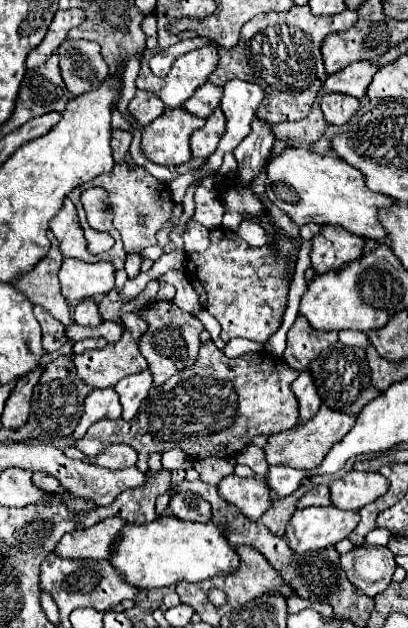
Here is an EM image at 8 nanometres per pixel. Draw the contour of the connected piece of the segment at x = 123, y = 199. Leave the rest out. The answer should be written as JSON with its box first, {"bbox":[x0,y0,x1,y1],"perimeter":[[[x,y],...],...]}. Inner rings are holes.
{"bbox":[68,129,176,253],"perimeter":[[[114,129],[112,131],[112,155],[114,155],[114,171],[110,175],[100,175],[100,177],[94,177],[90,183],[86,185],[80,185],[76,189],[72,189],[68,193],[68,197],[72,199],[72,203],[76,205],[78,209],[78,217],[80,217],[80,223],[82,227],[86,227],[86,213],[84,213],[84,207],[80,203],[80,193],[86,189],[86,187],[92,187],[92,185],[100,185],[108,191],[110,195],[110,203],[114,207],[114,227],[120,231],[122,235],[122,241],[124,241],[124,247],[126,251],[130,253],[138,253],[150,245],[158,245],[156,241],[156,233],[170,221],[170,215],[172,215],[172,207],[176,205],[172,201],[172,195],[168,191],[168,185],[158,181],[156,177],[152,177],[144,167],[132,167],[126,163],[126,153],[130,149],[130,143],[132,143],[132,133],[130,131],[122,131],[122,129]],[[144,217],[144,225],[138,223],[138,219]]]}

